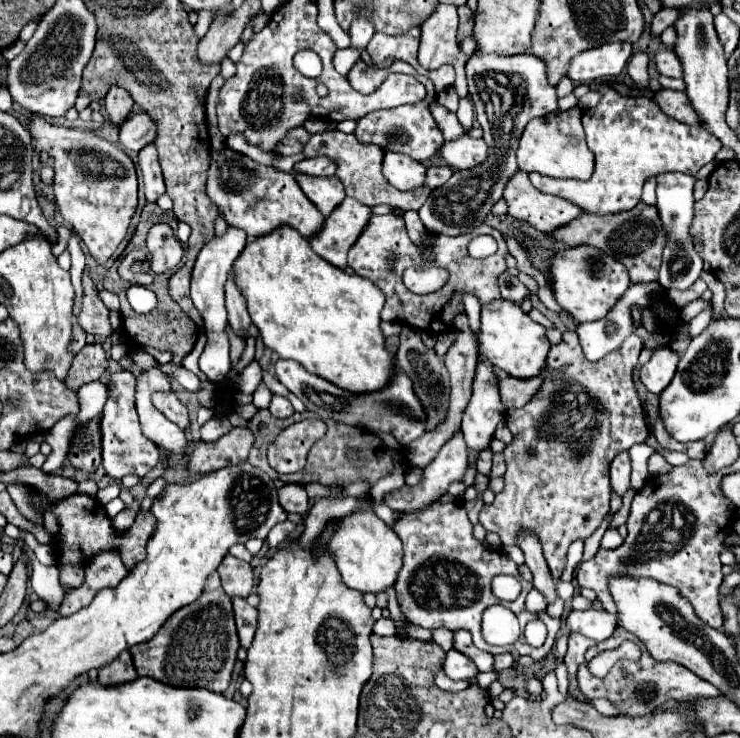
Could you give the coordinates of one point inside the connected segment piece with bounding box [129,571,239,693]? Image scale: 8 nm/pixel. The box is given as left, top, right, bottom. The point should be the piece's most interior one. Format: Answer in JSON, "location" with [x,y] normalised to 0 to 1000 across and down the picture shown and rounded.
{"location":[266,875]}

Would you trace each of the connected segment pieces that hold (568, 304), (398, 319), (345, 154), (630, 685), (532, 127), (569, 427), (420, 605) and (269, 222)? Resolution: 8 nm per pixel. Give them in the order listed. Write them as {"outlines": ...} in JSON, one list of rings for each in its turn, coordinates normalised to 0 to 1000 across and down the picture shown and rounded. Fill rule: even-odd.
{"outlines":[[[[777,335],[777,337],[755,340],[747,348],[742,367],[747,378],[745,392],[753,411],[764,421],[769,421],[782,438],[815,432],[853,386],[847,364],[839,356],[834,356],[828,348],[801,335]]],[[[507,291],[499,299],[499,308],[493,308],[488,324],[474,335],[474,340],[472,340],[472,362],[482,373],[496,375],[499,381],[504,381],[523,402],[520,419],[515,424],[518,435],[534,435],[534,438],[553,440],[553,443],[566,446],[566,449],[580,449],[580,451],[599,451],[599,449],[609,449],[612,446],[615,427],[628,424],[628,416],[626,416],[626,400],[628,397],[642,400],[650,413],[658,413],[664,408],[677,405],[672,378],[685,364],[682,362],[682,346],[688,340],[685,340],[680,318],[672,310],[661,308],[658,302],[650,302],[639,313],[634,313],[628,318],[620,318],[620,321],[588,318],[588,316],[574,313],[572,316],[572,332],[577,337],[582,337],[582,343],[585,343],[582,351],[577,351],[572,346],[572,337],[553,324],[550,308],[547,308],[547,297],[542,291]],[[645,318],[664,318],[664,321],[669,321],[669,327],[674,332],[672,343],[664,346],[661,351],[636,351],[631,346],[631,329],[639,321],[645,321]],[[577,356],[585,356],[591,362],[604,364],[607,367],[607,383],[596,394],[591,394],[591,397],[561,400],[561,397],[555,397],[545,386],[542,373],[555,359],[577,359]],[[599,421],[601,421],[601,440],[585,440],[585,435],[593,432],[599,427]]],[[[461,178],[426,180],[420,186],[420,191],[412,196],[409,207],[412,207],[412,213],[434,213],[434,210],[439,210],[439,213],[450,215],[453,224],[455,224],[455,234],[453,237],[464,245],[469,267],[477,267],[477,270],[499,278],[499,280],[523,275],[523,278],[531,278],[531,280],[542,280],[545,286],[553,286],[553,283],[566,286],[569,278],[577,272],[577,267],[582,262],[577,253],[566,253],[566,256],[555,256],[555,259],[534,256],[515,237],[515,210],[518,210],[518,202],[509,199],[509,196],[501,196],[501,194],[488,194],[488,191],[482,191],[480,183],[466,183]]],[[[866,879],[864,896],[845,893],[845,898],[831,898],[823,917],[815,917],[815,920],[804,917],[796,909],[793,898],[788,898],[788,901],[782,901],[780,923],[782,923],[782,931],[791,944],[796,944],[796,947],[818,944],[818,947],[828,950],[834,958],[839,958],[839,963],[845,963],[847,969],[874,969],[885,958],[899,953],[899,947],[931,950],[931,947],[961,947],[961,944],[974,942],[974,936],[969,931],[945,920],[931,907],[926,907],[915,898],[888,898],[885,893],[877,893],[877,888],[872,888],[872,879]],[[839,909],[845,909],[845,915],[839,915]]],[[[785,148],[755,150],[747,156],[726,159],[712,167],[699,202],[699,229],[709,234],[731,234],[747,243],[796,243],[804,229],[804,213],[791,194],[785,169]]],[[[766,449],[761,451],[761,462],[755,467],[747,467],[742,476],[739,497],[731,505],[736,516],[731,530],[707,554],[688,554],[682,560],[682,573],[693,587],[691,603],[685,603],[680,611],[685,625],[682,660],[674,671],[669,671],[669,679],[664,684],[650,690],[647,709],[655,714],[655,720],[672,722],[680,738],[696,738],[696,725],[701,717],[723,720],[731,730],[734,752],[747,785],[755,785],[764,771],[766,744],[772,733],[796,728],[823,695],[823,630],[831,617],[839,611],[850,611],[861,600],[872,600],[877,592],[869,549],[853,514],[866,473],[869,462],[855,451],[845,459],[845,465],[839,465],[839,470],[799,492],[785,476],[780,451]],[[712,606],[723,608],[723,619],[712,619]]],[[[615,679],[588,682],[585,687],[580,687],[580,692],[569,692],[569,698],[547,698],[547,703],[539,703],[534,709],[534,722],[545,733],[545,747],[547,747],[547,763],[545,763],[542,779],[534,790],[534,801],[536,801],[536,814],[542,820],[545,833],[558,847],[566,847],[574,852],[599,850],[599,852],[609,852],[609,855],[631,852],[639,860],[639,871],[647,879],[661,882],[664,888],[688,885],[696,879],[701,888],[715,888],[720,896],[731,896],[745,882],[747,869],[753,866],[753,858],[758,852],[758,839],[743,836],[738,828],[731,828],[730,836],[736,839],[742,858],[739,858],[736,871],[728,879],[720,879],[707,866],[707,860],[685,877],[666,877],[653,866],[653,860],[650,860],[653,828],[669,817],[682,817],[664,804],[664,785],[669,779],[682,776],[682,779],[693,779],[704,787],[707,801],[704,801],[701,812],[685,817],[685,822],[699,833],[704,850],[709,850],[709,844],[718,836],[723,836],[723,833],[718,833],[718,828],[709,825],[709,809],[718,801],[718,790],[704,782],[704,776],[699,774],[701,766],[693,763],[680,747],[658,744],[639,728],[639,711],[634,709],[631,692],[626,690],[623,682],[615,682]]],[[[301,202],[296,207],[285,205],[280,264],[296,280],[304,299],[309,305],[326,308],[336,321],[355,321],[369,310],[388,305],[418,324],[426,321],[439,302],[434,286],[428,286],[423,275],[418,275],[393,234],[382,234],[361,224],[347,224],[336,213],[323,210],[312,202]]]]}

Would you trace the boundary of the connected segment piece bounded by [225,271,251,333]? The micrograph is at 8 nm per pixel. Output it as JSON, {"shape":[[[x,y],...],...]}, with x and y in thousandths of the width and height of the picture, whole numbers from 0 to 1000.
{"shape":[[[309,367],[307,383],[304,383],[304,419],[309,427],[309,440],[315,443],[315,449],[326,449],[334,446],[339,440],[336,424],[334,424],[334,411],[331,402],[326,400],[323,389],[315,381],[315,367]]]}

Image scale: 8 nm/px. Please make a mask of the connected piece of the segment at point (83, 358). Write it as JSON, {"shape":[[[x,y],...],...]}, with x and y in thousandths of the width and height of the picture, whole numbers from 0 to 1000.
{"shape":[[[134,462],[115,467],[104,481],[93,500],[93,508],[88,514],[91,524],[104,530],[109,522],[131,516],[147,497],[147,486],[142,481],[142,473]]]}

